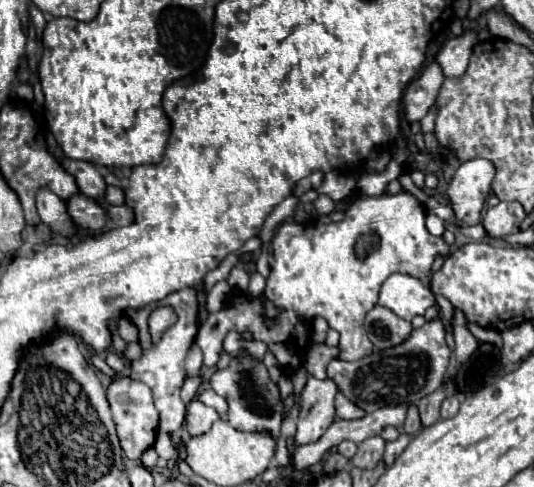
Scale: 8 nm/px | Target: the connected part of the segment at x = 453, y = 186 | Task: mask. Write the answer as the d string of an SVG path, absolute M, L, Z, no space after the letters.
M474 158L460 164L446 190L456 216L456 228L476 226L480 222L480 210L490 192L494 172L494 164L484 158Z

